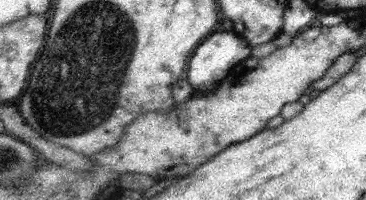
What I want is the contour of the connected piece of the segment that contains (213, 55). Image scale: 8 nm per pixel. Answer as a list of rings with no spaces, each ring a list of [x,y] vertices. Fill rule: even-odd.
[[[214,32],[211,33],[208,40],[203,40],[202,44],[198,45],[194,54],[189,60],[189,71],[186,72],[185,79],[192,87],[193,92],[214,92],[220,84],[220,80],[228,74],[228,70],[236,64],[248,57],[252,48],[246,46],[246,41],[239,37],[236,33],[230,32]]]

